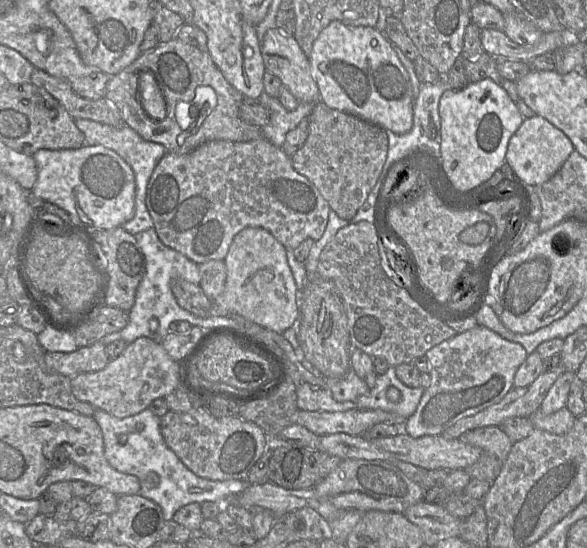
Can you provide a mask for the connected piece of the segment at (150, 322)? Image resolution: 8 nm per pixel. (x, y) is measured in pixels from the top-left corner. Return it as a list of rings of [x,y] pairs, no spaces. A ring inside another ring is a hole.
[[[153,228],[142,231],[134,236],[145,256],[146,265],[144,276],[136,290],[134,305],[128,312],[129,322],[127,326],[118,332],[103,337],[101,342],[105,346],[117,340],[122,340],[130,344],[140,337],[147,337],[157,343],[161,343],[163,338],[169,333],[169,325],[174,321],[185,321],[191,326],[198,326],[203,330],[227,325],[238,328],[233,317],[209,315],[206,318],[201,318],[181,308],[177,304],[171,290],[171,281],[173,279],[183,279],[194,284],[199,284],[200,272],[198,264],[195,264],[184,255],[165,246]]]

